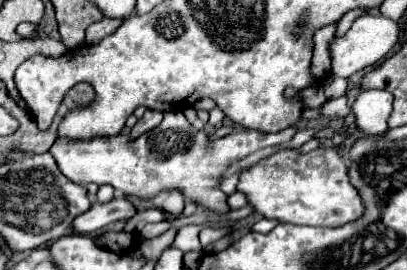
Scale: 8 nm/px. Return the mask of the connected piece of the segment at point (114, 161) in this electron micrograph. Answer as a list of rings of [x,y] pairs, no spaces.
[[[169,111],[163,117],[163,123],[147,133],[143,133],[139,139],[129,141],[127,135],[117,135],[117,137],[97,137],[91,141],[69,141],[69,139],[57,139],[53,143],[53,147],[49,149],[49,153],[53,155],[55,163],[59,165],[61,173],[65,177],[69,177],[73,183],[97,183],[97,185],[113,185],[115,189],[123,191],[125,195],[133,195],[139,199],[153,199],[155,195],[159,195],[161,191],[171,191],[171,189],[179,189],[185,199],[191,199],[197,205],[203,205],[209,211],[215,213],[229,213],[231,207],[227,205],[227,195],[219,189],[219,183],[225,175],[225,171],[231,167],[231,163],[245,159],[247,155],[263,149],[263,147],[271,147],[271,145],[279,145],[279,143],[287,143],[291,137],[295,135],[295,129],[285,129],[279,133],[261,133],[261,131],[237,131],[231,133],[227,137],[221,139],[209,139],[205,131],[197,131],[193,129],[193,125],[185,119],[185,115],[181,111]]]

